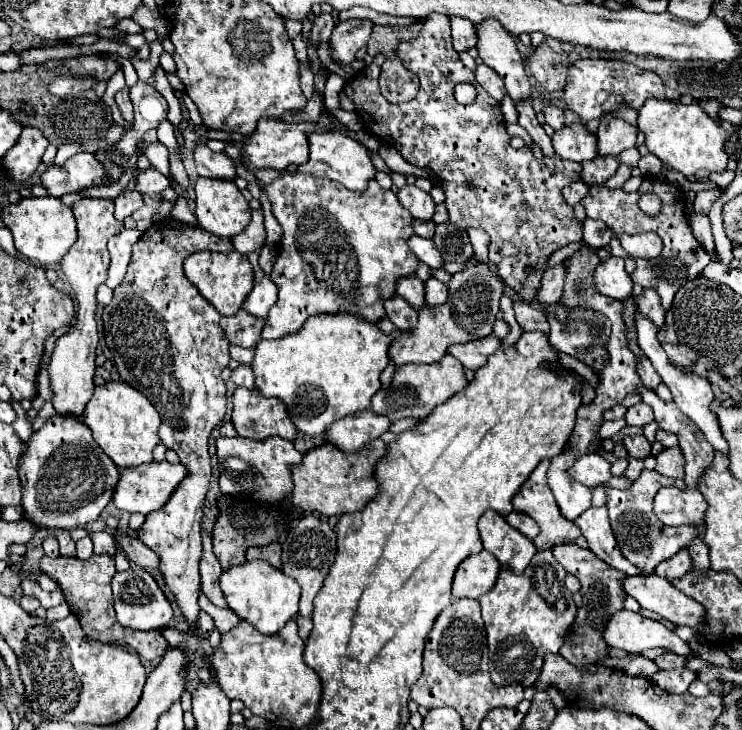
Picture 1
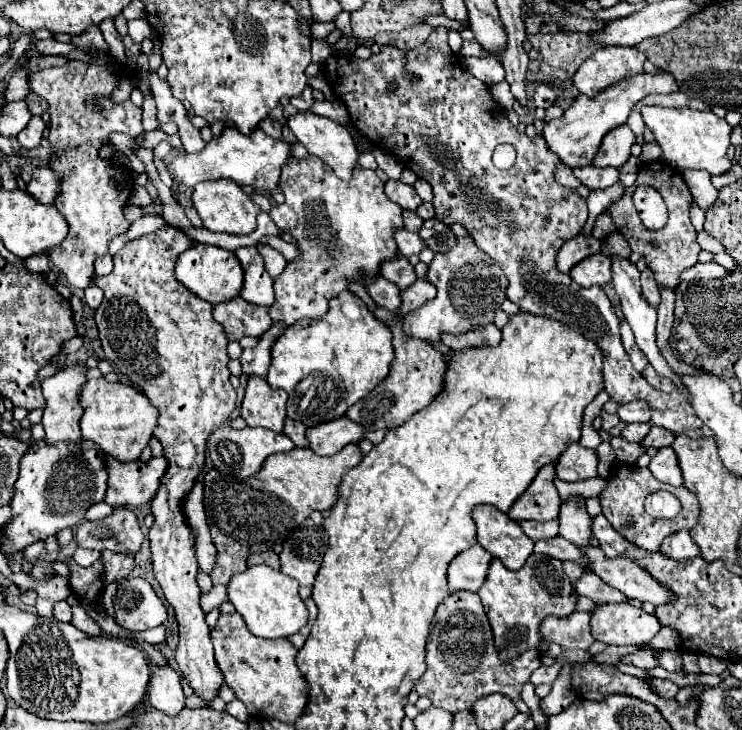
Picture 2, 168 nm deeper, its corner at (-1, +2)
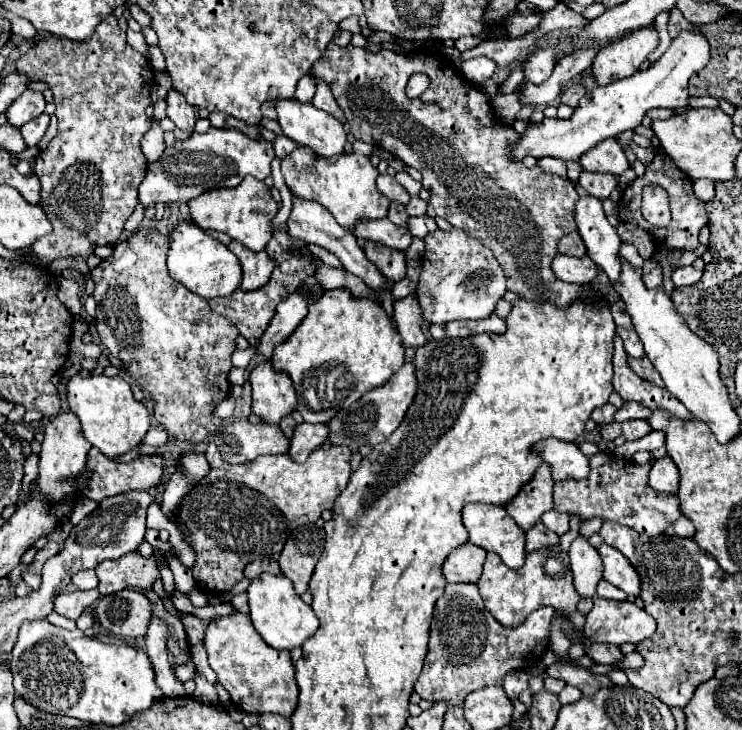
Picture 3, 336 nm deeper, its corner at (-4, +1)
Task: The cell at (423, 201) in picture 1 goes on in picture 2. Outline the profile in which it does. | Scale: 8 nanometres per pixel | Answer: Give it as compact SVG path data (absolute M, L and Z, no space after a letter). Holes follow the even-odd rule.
M387 181L385 183L385 195L395 201L397 205L401 205L407 211L417 211L419 205L423 203L421 197L415 193L415 189L411 185L405 185L401 181Z

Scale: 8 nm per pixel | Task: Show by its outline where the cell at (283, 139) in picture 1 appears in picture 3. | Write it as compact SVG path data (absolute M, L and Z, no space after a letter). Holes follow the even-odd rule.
M210 128L204 134L192 132L186 138L176 138L172 148L166 148L164 154L148 164L146 176L138 186L138 202L144 208L150 208L158 202L188 202L202 192L214 188L234 188L242 182L244 176L254 176L264 180L270 176L270 162L274 158L274 148L266 140L252 140L238 130L216 130Z

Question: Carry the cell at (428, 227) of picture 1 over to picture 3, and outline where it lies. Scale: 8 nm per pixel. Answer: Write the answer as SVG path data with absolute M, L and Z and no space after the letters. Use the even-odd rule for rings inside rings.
M390 202L390 210L388 210L388 220L390 222L394 222L396 226L406 226L408 218L410 216L406 214L406 210L404 210L404 206L400 202Z

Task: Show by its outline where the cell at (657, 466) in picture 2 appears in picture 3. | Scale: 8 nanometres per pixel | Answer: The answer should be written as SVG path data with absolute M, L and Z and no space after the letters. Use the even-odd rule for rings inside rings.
M664 456L652 464L652 470L648 472L648 486L664 492L664 494L676 494L678 490L678 470L672 458Z

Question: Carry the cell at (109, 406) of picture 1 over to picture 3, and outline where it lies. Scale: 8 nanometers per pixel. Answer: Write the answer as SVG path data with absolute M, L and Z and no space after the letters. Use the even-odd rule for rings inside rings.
M74 374L66 384L66 396L68 396L68 408L78 416L82 424L82 432L86 440L100 448L108 458L116 458L132 448L136 448L146 430L150 428L150 416L144 404L140 404L130 384L124 378L108 378L108 376L88 376L82 378Z

